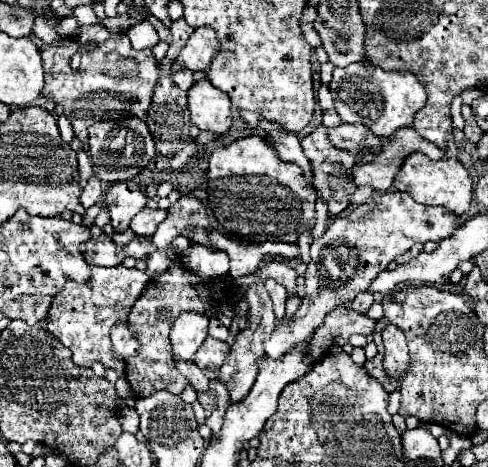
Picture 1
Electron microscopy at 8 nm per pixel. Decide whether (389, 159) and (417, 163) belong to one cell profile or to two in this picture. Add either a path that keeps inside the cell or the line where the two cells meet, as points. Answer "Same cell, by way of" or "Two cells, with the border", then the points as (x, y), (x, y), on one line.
Two cells, with the border (392, 189), (395, 177), (409, 155), (419, 152), (428, 155), (431, 159), (443, 160), (448, 157), (447, 150)

